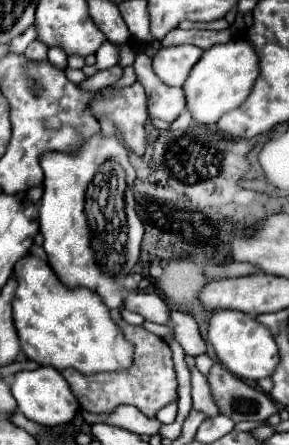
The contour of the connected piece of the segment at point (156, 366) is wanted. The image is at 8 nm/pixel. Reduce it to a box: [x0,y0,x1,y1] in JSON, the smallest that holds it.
[62,311,178,417]

